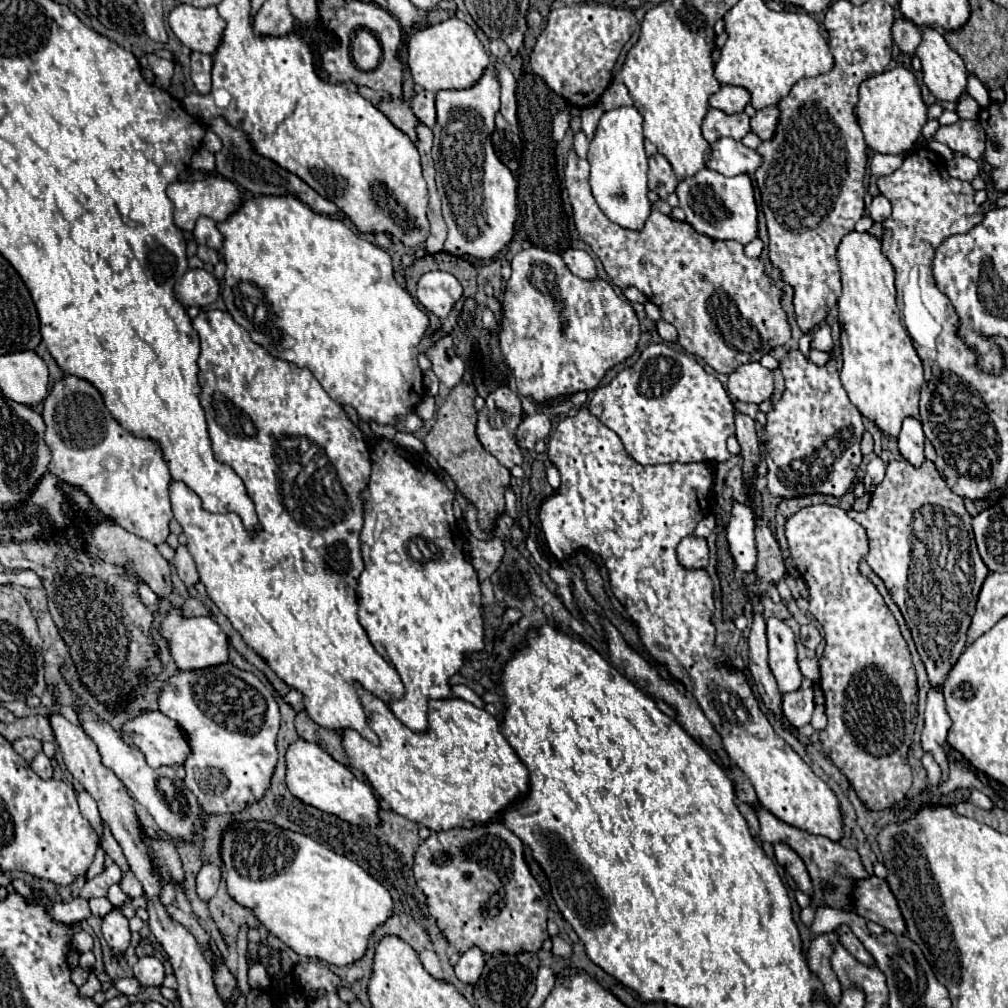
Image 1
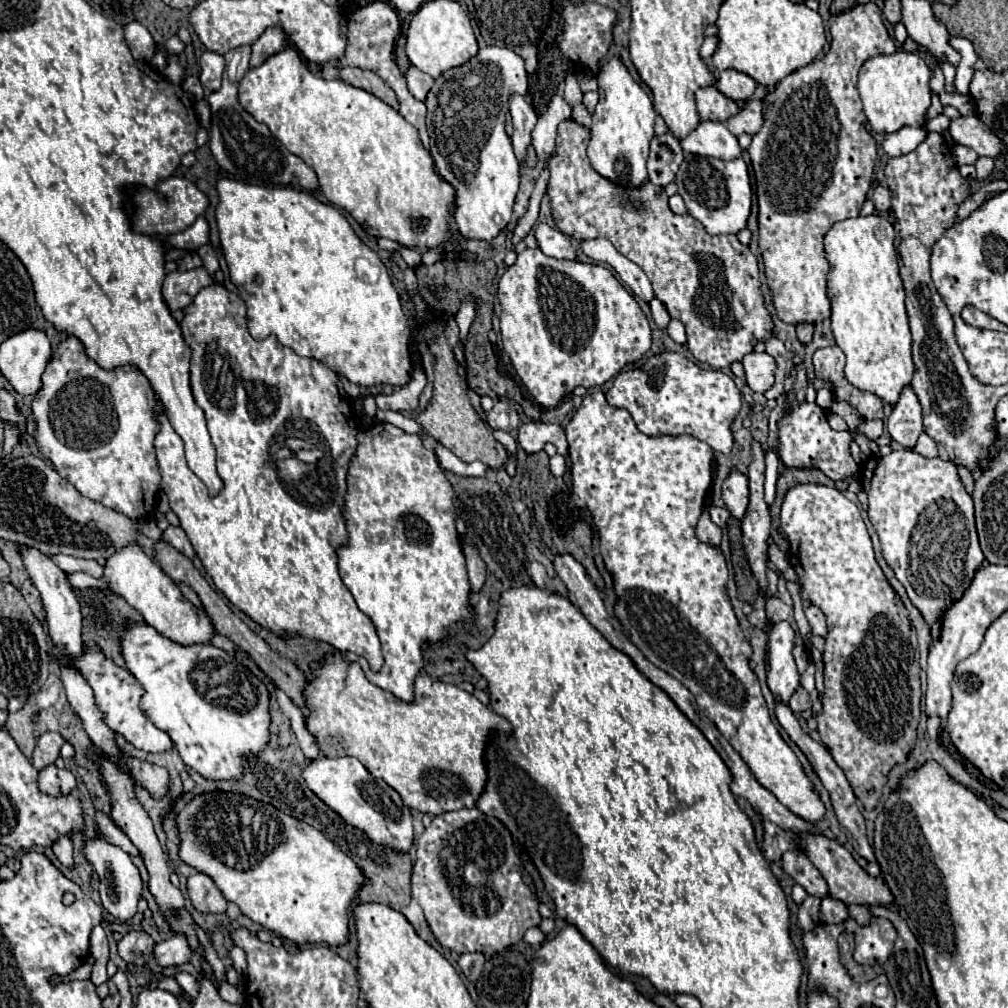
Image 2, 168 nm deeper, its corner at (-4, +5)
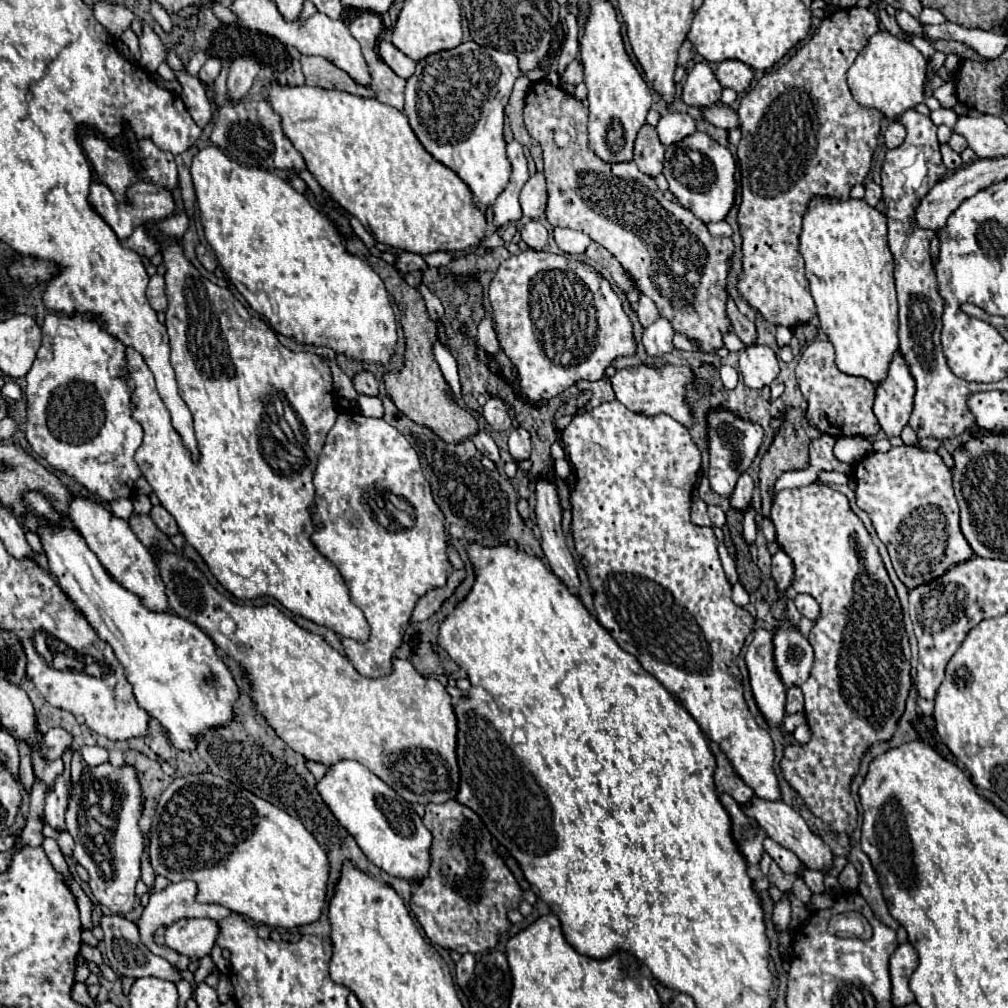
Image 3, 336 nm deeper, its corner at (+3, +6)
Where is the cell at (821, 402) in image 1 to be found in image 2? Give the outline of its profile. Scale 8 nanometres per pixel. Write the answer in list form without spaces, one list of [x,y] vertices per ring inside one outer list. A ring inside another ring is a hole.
[[[815,402],[799,404],[797,410],[785,414],[779,422],[779,456],[785,466],[815,466],[831,480],[843,480],[853,476],[859,470],[859,464],[849,452],[849,442],[853,440],[851,432],[835,432],[825,418],[825,412]]]

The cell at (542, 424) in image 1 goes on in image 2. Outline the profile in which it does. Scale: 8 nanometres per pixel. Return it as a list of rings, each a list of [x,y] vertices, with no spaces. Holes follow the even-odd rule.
[[[527,422],[519,428],[519,438],[517,438],[519,446],[527,452],[527,454],[537,454],[545,448],[547,442],[555,444],[557,453],[568,456],[568,444],[565,436],[565,430],[557,424],[549,424],[549,422]]]

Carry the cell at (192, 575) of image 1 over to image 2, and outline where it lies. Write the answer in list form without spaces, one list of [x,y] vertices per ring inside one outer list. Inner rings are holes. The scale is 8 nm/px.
[[[169,526],[167,530],[163,530],[163,540],[169,542],[169,544],[171,544],[173,548],[177,548],[179,552],[183,552],[185,556],[189,556],[189,558],[195,556],[195,552],[193,552],[193,548],[191,548],[191,542],[189,542],[189,538],[187,538],[187,534],[183,532],[181,526]]]

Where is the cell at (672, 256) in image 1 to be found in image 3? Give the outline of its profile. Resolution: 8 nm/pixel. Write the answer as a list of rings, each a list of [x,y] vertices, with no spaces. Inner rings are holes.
[[[538,81],[538,83],[534,85],[534,89],[532,89],[532,91],[528,93],[528,97],[526,97],[526,107],[524,107],[526,131],[540,143],[540,147],[542,147],[542,151],[544,151],[544,175],[548,175],[546,221],[548,221],[552,227],[566,227],[566,229],[582,231],[582,233],[590,235],[596,243],[600,243],[602,247],[606,247],[606,249],[622,263],[622,267],[626,267],[628,271],[632,271],[632,275],[634,275],[636,281],[638,281],[638,289],[640,289],[644,295],[648,295],[648,297],[656,303],[656,307],[658,307],[658,311],[660,311],[660,317],[670,319],[674,331],[676,331],[676,333],[682,333],[684,337],[688,337],[688,339],[698,347],[698,351],[714,355],[718,349],[724,347],[724,341],[722,341],[724,335],[726,335],[726,333],[732,333],[732,323],[730,323],[730,317],[728,317],[728,313],[726,313],[726,301],[728,301],[728,297],[730,297],[728,291],[726,291],[726,285],[728,285],[728,269],[732,267],[732,257],[734,257],[734,243],[732,243],[732,239],[730,239],[730,237],[714,237],[714,235],[710,235],[708,227],[706,227],[700,219],[696,219],[692,211],[686,211],[682,205],[678,205],[678,203],[674,203],[674,201],[668,201],[668,199],[662,195],[662,191],[658,189],[656,181],[654,181],[652,177],[640,173],[634,161],[630,161],[630,163],[612,163],[612,165],[610,165],[610,163],[602,163],[602,159],[598,159],[598,157],[588,149],[586,121],[588,121],[588,109],[586,109],[578,99],[570,97],[568,93],[564,93],[560,87],[554,87],[554,85],[550,85],[550,83]],[[556,133],[566,133],[566,135],[568,135],[568,147],[556,145],[556,141],[554,141],[554,135],[556,135]]]

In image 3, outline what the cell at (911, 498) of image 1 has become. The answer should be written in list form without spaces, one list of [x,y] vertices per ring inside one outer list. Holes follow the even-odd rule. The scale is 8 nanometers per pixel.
[[[906,445],[892,447],[888,453],[872,451],[854,465],[854,479],[856,505],[868,513],[890,553],[896,575],[908,589],[942,577],[950,567],[974,555],[960,529],[952,471],[936,451],[920,451]]]

